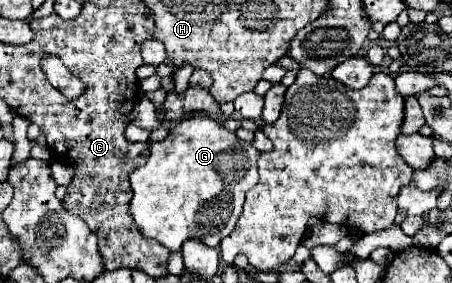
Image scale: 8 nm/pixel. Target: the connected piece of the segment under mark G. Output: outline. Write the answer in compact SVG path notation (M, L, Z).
M191 116L181 120L165 140L151 142L151 156L147 162L131 172L131 214L143 236L155 238L159 244L171 252L181 250L183 242L189 238L199 238L211 248L217 248L225 236L235 228L237 218L245 202L245 194L259 182L257 158L259 150L251 144L241 142L233 132L229 132L221 122L209 116Z

